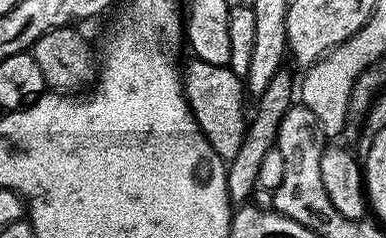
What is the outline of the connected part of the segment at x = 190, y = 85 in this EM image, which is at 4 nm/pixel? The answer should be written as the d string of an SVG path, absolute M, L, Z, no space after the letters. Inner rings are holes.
M196 58L190 61L183 68L183 95L189 104L193 120L217 155L226 162L231 161L235 154L239 154L239 146L247 135L247 94L243 89L242 77L236 76L228 66L211 66L211 62Z

